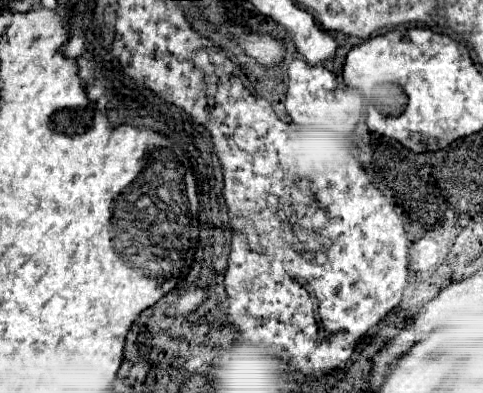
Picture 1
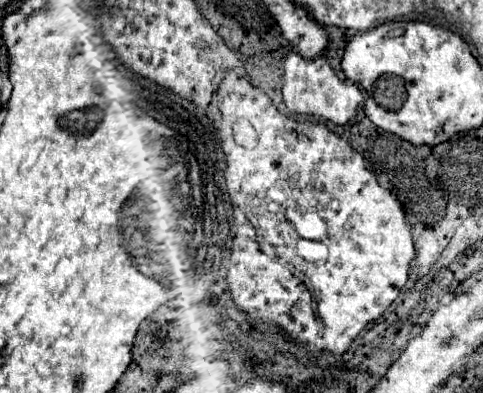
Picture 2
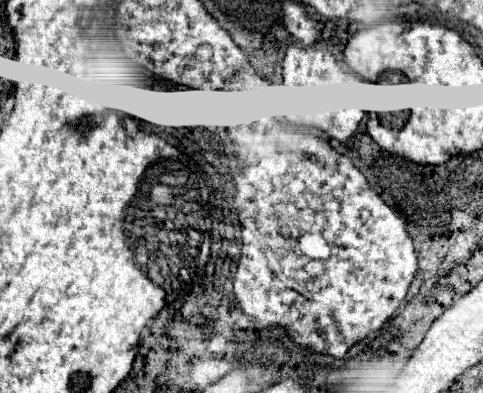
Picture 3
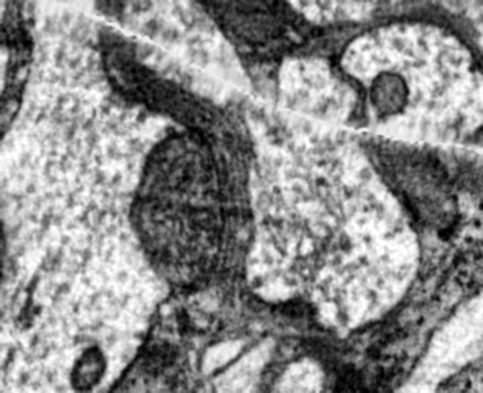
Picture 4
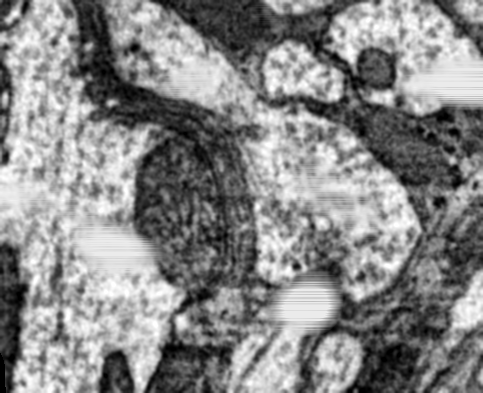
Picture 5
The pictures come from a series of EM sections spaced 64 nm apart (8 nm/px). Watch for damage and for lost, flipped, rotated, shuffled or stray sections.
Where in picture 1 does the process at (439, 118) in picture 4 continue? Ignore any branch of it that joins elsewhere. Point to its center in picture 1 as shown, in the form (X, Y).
(421, 88)

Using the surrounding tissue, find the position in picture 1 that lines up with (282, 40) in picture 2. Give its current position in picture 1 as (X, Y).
(284, 45)

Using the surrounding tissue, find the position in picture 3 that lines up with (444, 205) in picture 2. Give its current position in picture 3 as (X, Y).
(446, 218)

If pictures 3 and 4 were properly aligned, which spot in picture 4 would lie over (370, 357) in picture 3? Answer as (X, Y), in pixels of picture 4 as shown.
(375, 352)

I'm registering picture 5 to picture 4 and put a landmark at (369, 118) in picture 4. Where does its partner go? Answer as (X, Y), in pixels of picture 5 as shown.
(360, 96)

